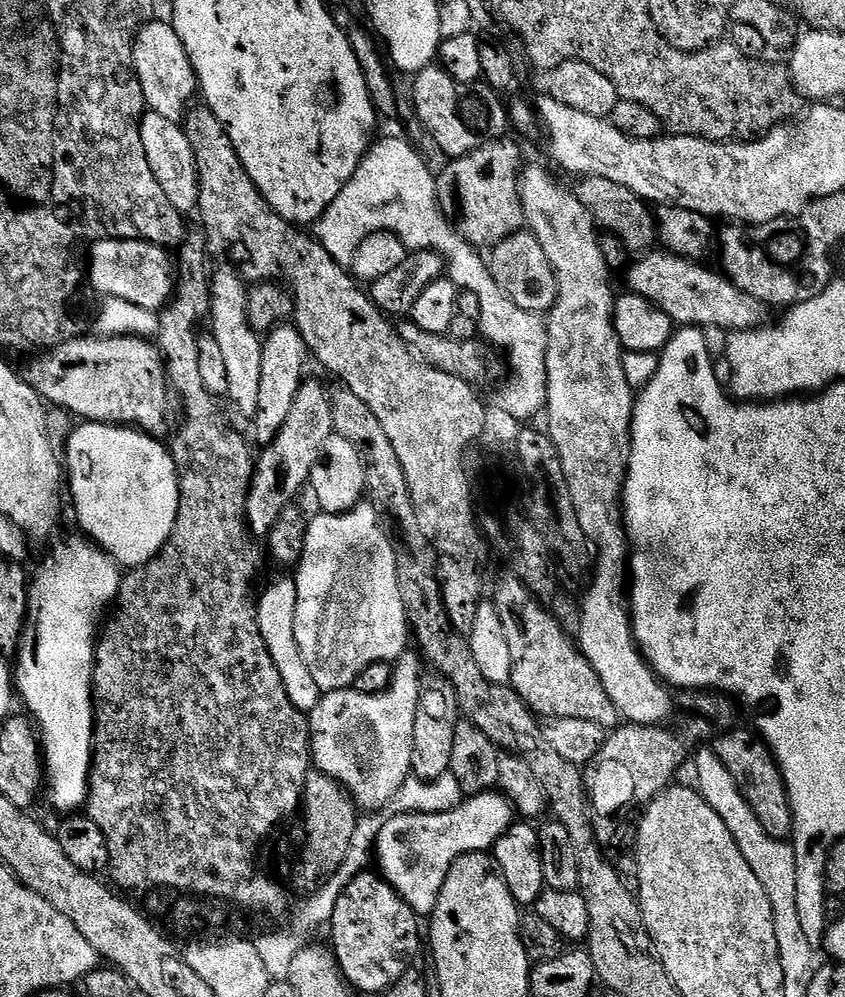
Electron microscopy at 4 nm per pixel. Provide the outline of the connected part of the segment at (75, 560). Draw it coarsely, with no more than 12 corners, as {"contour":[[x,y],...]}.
{"contour":[[83,535],[28,585],[14,688],[48,800],[88,799],[92,665],[121,569]]}

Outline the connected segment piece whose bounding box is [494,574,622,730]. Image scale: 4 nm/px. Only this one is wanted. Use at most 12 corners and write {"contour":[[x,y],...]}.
{"contour":[[504,576],[494,603],[511,686],[537,717],[621,727],[594,666]]}

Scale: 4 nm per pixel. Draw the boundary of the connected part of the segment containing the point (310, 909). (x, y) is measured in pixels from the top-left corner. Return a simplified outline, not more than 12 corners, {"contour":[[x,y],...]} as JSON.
{"contour":[[381,817],[357,823],[350,850],[281,932],[255,937],[269,981],[287,981],[307,936],[331,925],[342,890],[373,859]]}

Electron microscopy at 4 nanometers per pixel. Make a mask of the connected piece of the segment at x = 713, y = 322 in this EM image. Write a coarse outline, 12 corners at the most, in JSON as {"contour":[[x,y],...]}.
{"contour":[[667,250],[631,261],[627,287],[673,325],[759,328],[769,305]]}

